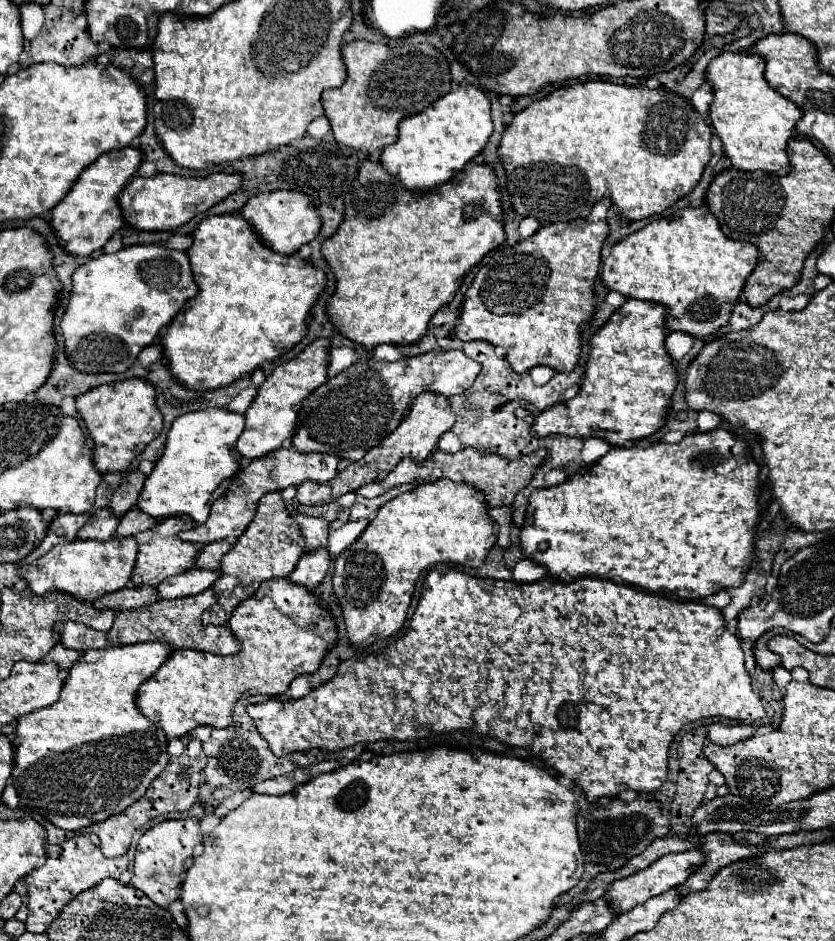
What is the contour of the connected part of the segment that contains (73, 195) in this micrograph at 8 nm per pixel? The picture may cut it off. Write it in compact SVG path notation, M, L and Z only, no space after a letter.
M125 147L119 151L103 153L87 171L79 175L69 195L53 207L53 231L59 239L59 245L71 255L91 255L123 227L123 211L119 207L119 193L137 175L139 165L143 163L143 151L137 147Z

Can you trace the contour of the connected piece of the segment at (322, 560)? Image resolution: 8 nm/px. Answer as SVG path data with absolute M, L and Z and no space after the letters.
M319 547L315 551L305 553L299 559L299 563L297 563L295 571L289 575L289 579L303 585L303 587L307 587L307 589L315 589L323 581L329 565L331 565L329 551Z

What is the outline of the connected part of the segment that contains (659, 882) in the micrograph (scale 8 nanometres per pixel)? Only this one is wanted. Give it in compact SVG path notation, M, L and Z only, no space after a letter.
M691 849L691 851L683 851L683 853L669 853L669 855L663 855L659 857L655 863L651 863L647 869L643 871L637 871L625 879L619 879L615 883L609 885L605 897L611 899L611 907L615 907L615 911L631 911L633 907L645 903L647 899L655 897L655 895L661 895L665 893L667 889L671 887L677 887L681 883L685 883L695 871L697 867L701 867L705 863L705 853L701 849Z

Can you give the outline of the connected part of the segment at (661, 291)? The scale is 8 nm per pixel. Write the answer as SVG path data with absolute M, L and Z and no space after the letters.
M685 207L677 219L657 219L643 229L627 235L613 245L611 255L603 263L601 281L607 289L619 291L625 297L663 303L669 311L667 325L671 331L683 331L693 337L705 337L729 323L733 305L741 297L747 277L753 273L759 261L759 249L751 243L727 239L719 227L719 221L711 211L703 207Z

